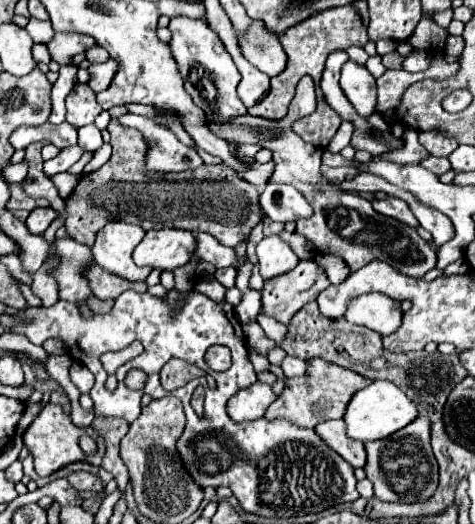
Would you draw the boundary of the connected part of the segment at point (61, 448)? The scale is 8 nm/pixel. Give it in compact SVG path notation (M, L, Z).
M49 403L39 413L39 417L31 423L31 427L25 431L25 435L23 435L25 447L31 451L31 455L35 459L35 471L37 471L37 475L39 477L47 477L53 471L57 471L63 465L67 465L67 463L87 459L87 457L83 457L83 449L79 449L79 437L83 433L85 433L85 429L75 427L73 421L71 421L71 417L65 415L59 405Z

